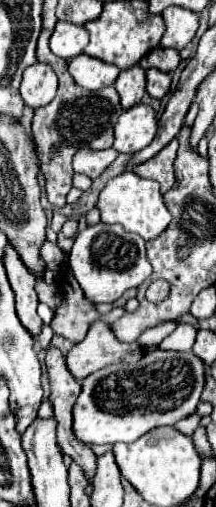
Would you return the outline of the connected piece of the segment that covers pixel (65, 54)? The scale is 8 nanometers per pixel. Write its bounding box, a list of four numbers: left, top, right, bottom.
[51,22,89,60]

